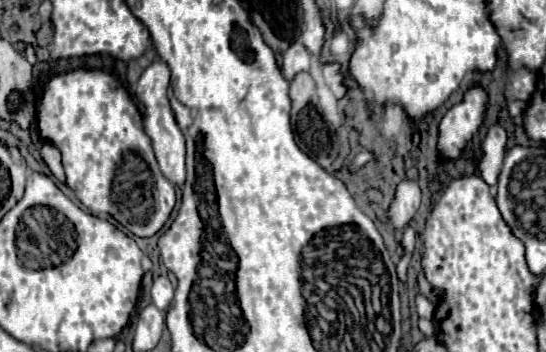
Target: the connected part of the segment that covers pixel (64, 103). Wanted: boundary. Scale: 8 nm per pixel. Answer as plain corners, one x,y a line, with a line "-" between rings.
83,67
63,75
53,75
43,85
43,93
37,99
37,127
39,135
61,151
67,185
91,213
113,215
115,221
137,237
151,237
165,225
175,207
175,187
163,177
151,139
145,133
143,117
115,75
103,69

